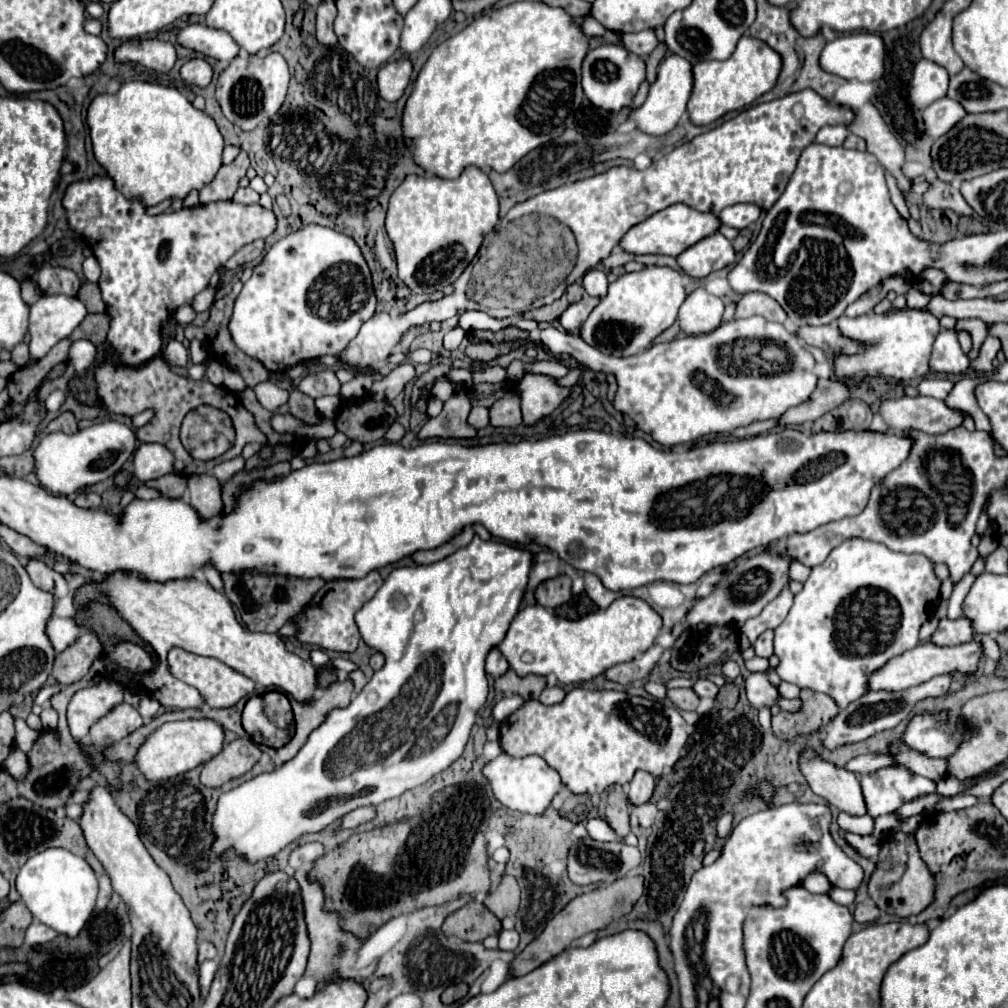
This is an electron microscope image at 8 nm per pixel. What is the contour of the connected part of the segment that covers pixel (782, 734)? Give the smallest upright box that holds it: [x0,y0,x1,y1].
[772,690,838,740]

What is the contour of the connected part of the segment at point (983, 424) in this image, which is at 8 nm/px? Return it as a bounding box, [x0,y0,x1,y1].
[946,378,992,436]

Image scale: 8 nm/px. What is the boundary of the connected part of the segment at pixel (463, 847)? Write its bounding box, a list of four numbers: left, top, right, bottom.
[310,784,490,938]

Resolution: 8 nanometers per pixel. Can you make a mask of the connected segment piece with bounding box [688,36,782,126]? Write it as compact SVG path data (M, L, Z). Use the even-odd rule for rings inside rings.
M742 36L734 54L720 62L720 60L704 60L694 66L694 90L692 100L688 102L688 114L694 124L710 124L732 110L742 110L744 106L752 104L762 94L770 92L778 80L782 68L780 54L770 48L764 40Z

